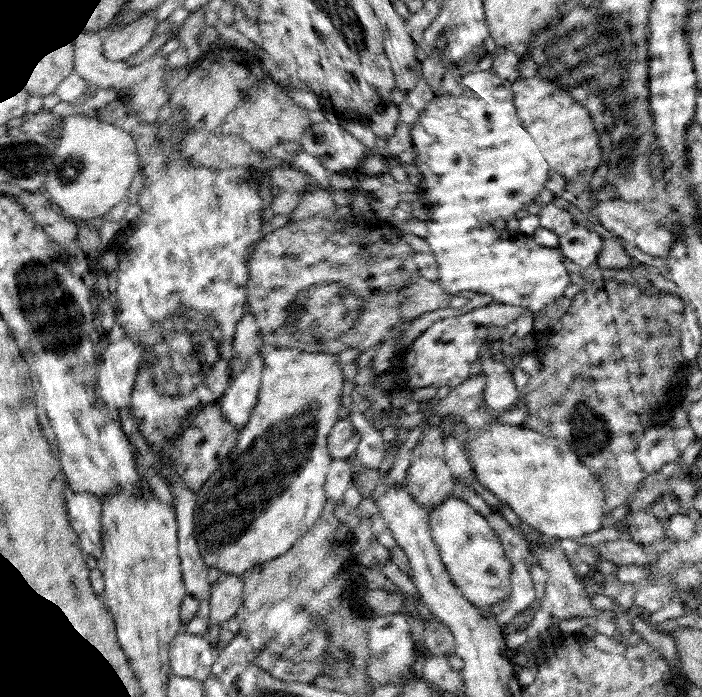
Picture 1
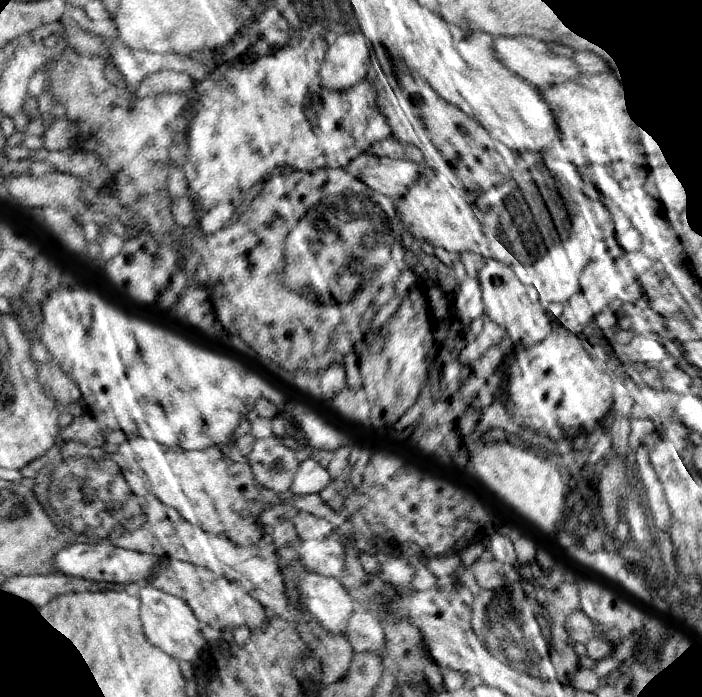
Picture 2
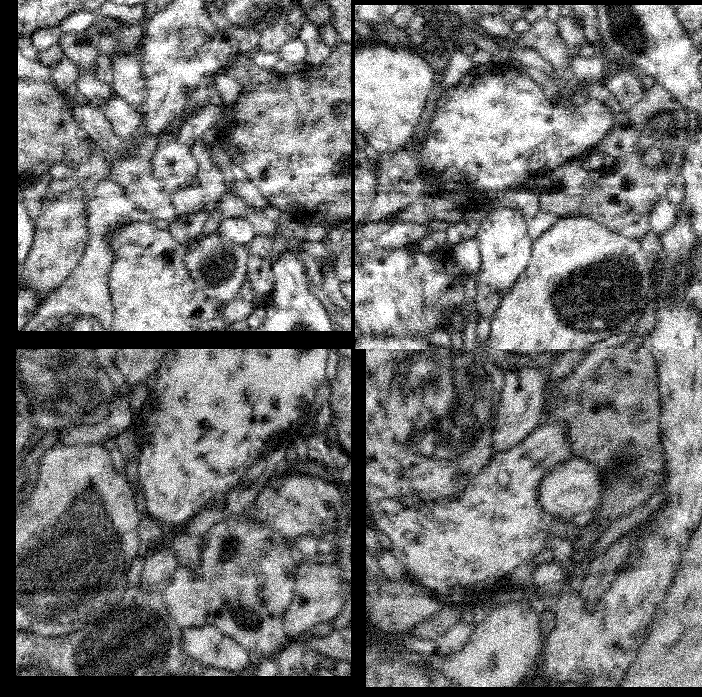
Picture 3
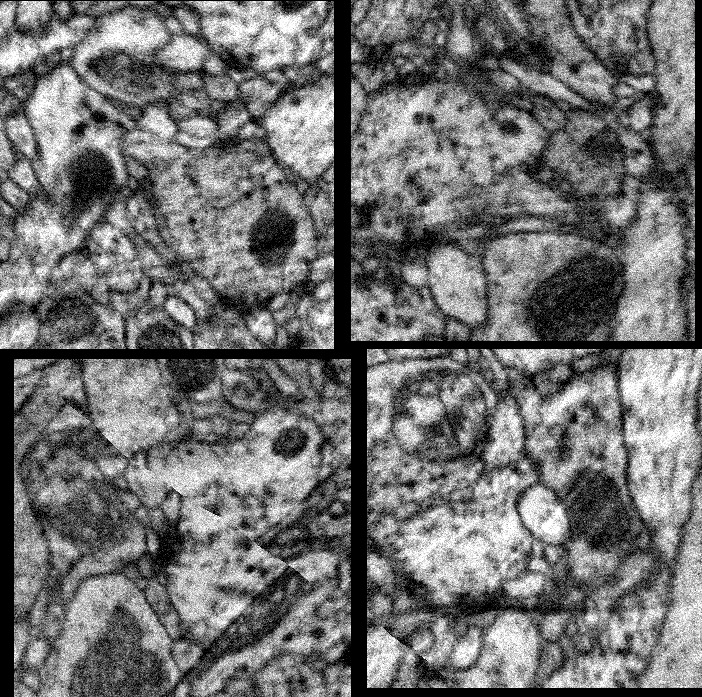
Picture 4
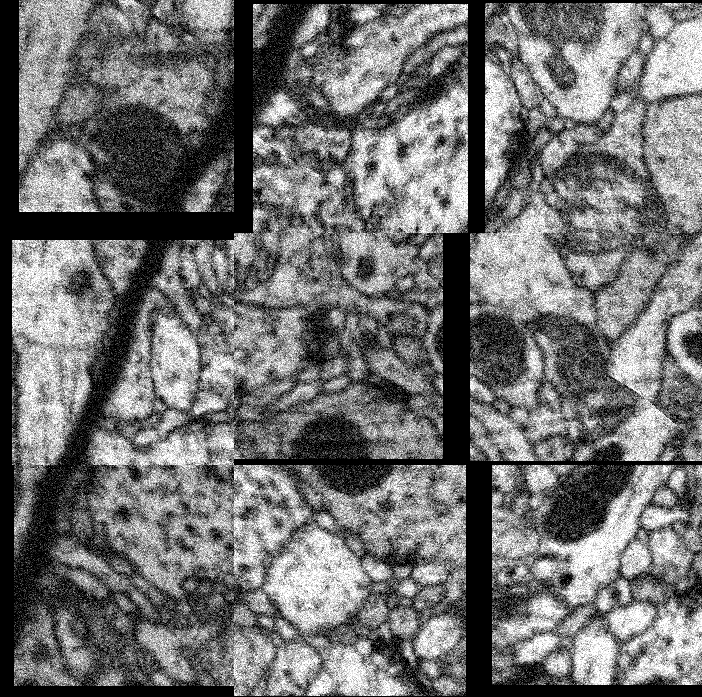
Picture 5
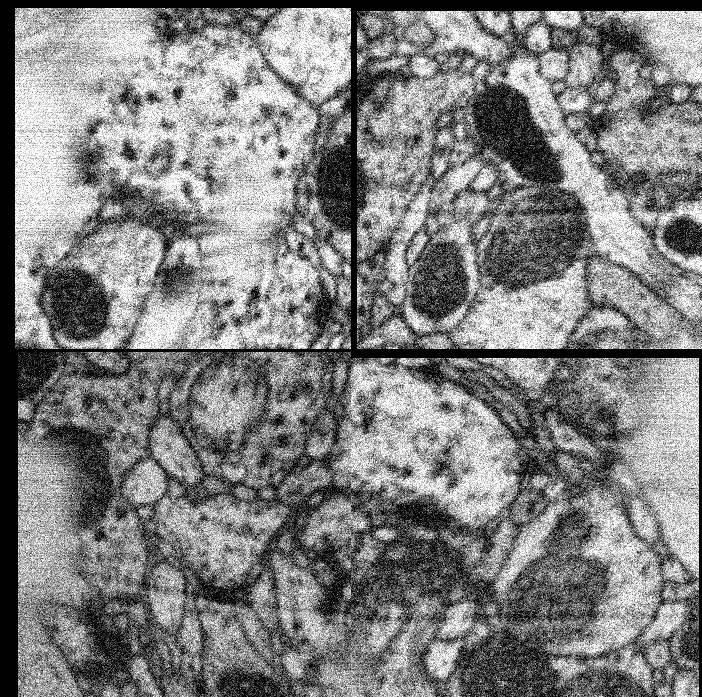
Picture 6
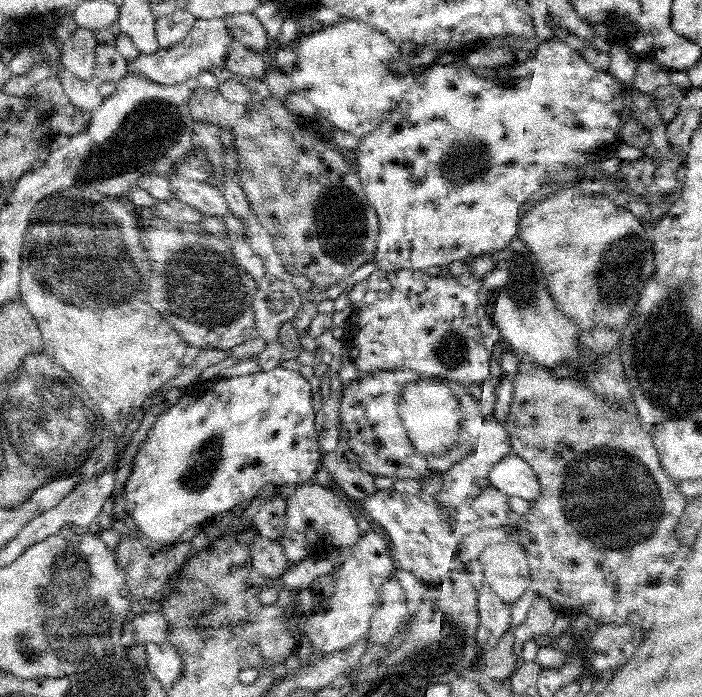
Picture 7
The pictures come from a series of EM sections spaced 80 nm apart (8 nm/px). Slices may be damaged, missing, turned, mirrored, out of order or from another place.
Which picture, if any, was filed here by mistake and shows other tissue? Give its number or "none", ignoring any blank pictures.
none

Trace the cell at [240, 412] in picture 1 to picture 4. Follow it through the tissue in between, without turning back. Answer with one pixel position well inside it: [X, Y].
[506, 438]

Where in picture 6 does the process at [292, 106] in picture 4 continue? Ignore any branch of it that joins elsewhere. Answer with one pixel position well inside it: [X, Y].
[320, 41]

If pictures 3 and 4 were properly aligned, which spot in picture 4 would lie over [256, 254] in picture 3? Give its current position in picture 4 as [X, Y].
[197, 343]

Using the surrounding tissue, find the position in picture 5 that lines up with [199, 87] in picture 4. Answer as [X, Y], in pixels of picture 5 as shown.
[416, 617]

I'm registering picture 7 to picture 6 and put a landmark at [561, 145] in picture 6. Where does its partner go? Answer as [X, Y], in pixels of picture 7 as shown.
[78, 148]

